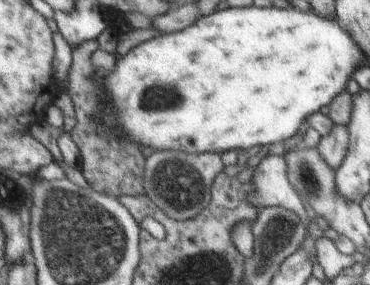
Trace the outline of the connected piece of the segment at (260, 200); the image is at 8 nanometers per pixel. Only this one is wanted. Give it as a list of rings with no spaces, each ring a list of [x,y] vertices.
[[[282,155],[262,158],[254,167],[250,178],[253,191],[246,197],[246,201],[255,210],[279,206],[297,214],[307,233],[310,228],[309,217],[302,201],[288,182],[285,170]]]

